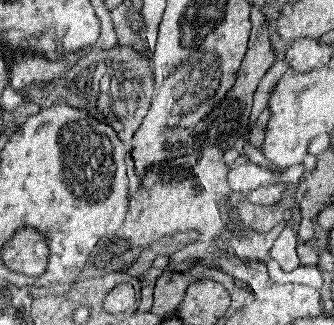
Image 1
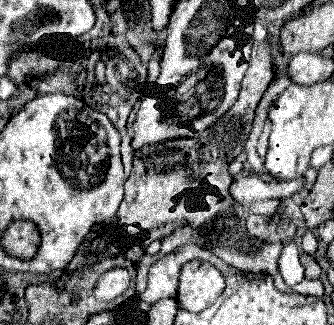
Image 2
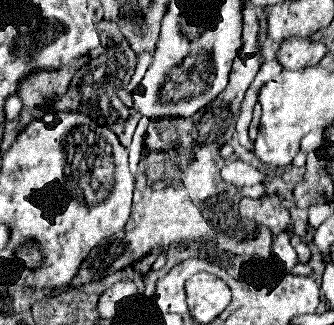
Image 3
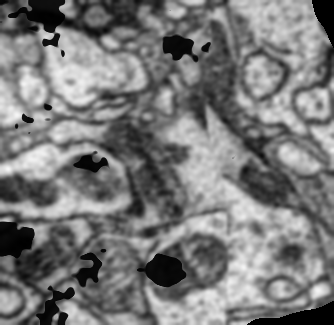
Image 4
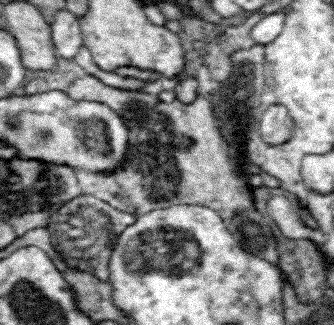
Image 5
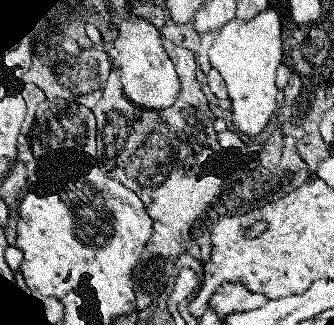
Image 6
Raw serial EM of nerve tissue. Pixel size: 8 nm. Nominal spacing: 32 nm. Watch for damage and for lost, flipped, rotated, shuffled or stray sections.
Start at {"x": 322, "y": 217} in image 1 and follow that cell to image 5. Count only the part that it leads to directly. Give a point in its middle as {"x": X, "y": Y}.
{"x": 223, "y": 5}

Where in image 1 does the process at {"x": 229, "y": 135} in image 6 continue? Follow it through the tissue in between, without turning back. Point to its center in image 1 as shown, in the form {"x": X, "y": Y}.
{"x": 248, "y": 176}

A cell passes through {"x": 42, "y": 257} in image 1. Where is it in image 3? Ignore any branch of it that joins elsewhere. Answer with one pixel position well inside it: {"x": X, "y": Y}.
{"x": 30, "y": 256}

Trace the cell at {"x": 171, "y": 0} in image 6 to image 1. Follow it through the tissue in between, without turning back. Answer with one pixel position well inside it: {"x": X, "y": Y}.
{"x": 316, "y": 14}

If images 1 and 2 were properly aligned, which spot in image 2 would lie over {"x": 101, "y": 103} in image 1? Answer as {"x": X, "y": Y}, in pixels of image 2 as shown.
{"x": 96, "y": 90}

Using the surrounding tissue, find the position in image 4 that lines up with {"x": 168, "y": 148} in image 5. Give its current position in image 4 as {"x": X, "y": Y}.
{"x": 165, "y": 166}

